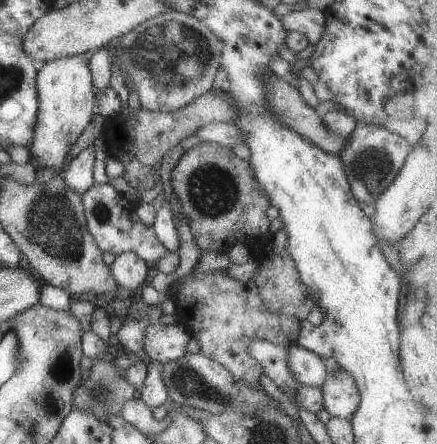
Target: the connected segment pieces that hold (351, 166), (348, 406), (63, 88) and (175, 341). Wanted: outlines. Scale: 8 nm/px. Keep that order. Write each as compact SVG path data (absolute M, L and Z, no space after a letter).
M357 122L348 141L338 152L343 170L355 200L361 204L374 204L377 197L391 184L401 168L412 146L398 134L389 132L383 126L367 125Z
M341 368L326 371L320 390L323 408L330 416L349 421L359 404L359 393L351 375Z
M77 55L43 63L36 72L35 88L38 109L36 123L28 146L30 156L36 159L38 169L51 168L56 174L61 171L65 156L81 131L94 114L96 107L95 88L88 64Z
M155 320L145 329L142 347L151 361L164 364L182 357L188 340L190 336L181 323L163 325Z

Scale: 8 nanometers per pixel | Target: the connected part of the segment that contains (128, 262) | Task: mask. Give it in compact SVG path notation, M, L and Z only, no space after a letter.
M125 251L115 256L110 265L110 271L111 280L117 284L120 293L128 294L143 284L147 266L137 254Z

